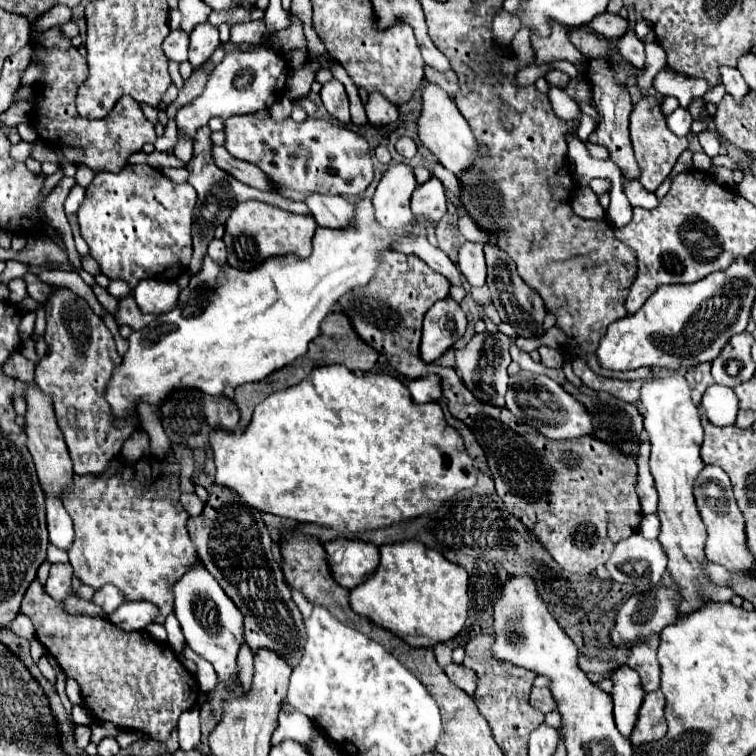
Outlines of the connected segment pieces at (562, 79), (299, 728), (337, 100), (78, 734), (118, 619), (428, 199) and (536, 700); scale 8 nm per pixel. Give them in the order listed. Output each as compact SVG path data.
M552 70L548 72L545 75L545 79L547 80L548 83L559 87L567 86L570 80L569 76L560 70Z
M299 712L279 714L279 726L273 732L273 744L281 744L283 740L295 740L299 744L309 744L313 740L315 726L313 722Z
M329 80L321 88L321 98L327 108L327 112L337 118L341 124L351 124L349 114L349 98L345 92L345 86L339 80Z
M79 724L79 726L75 728L75 742L77 742L77 746L79 746L79 748L85 748L85 746L89 744L89 740L91 740L91 728Z
M137 600L137 602L123 602L119 610L111 614L111 622L121 626L123 630L143 630L145 626L153 624L159 618L159 608L151 602Z
M431 178L417 186L411 198L411 210L415 216L427 216L431 222L439 222L447 214L447 196L441 180Z
M533 686L531 694L529 694L529 702L531 702L531 706L535 710L539 710L543 714L547 714L547 712L551 712L555 708L555 700L553 700L549 688L537 688L537 686Z

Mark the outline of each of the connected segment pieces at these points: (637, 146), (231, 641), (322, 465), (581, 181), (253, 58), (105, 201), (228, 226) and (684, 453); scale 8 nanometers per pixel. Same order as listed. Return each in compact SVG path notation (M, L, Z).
M643 94L631 112L631 144L633 144L635 158L637 158L637 164L641 170L639 182L643 184L645 190L655 192L659 188L659 184L673 170L679 154L687 148L687 138L677 138L665 124L665 116L661 112L659 100L651 94Z
M201 560L187 568L187 574L179 582L171 584L175 600L175 616L185 634L185 642L201 658L209 660L217 672L217 678L231 686L231 680L237 676L237 652L243 642L243 616L231 598L221 590L217 580L209 574Z
M343 364L315 368L297 386L273 392L261 404L257 404L257 408L253 412L253 420L249 422L249 426L245 426L245 430L241 434L229 432L223 428L215 428L209 434L209 442L211 442L211 450L213 450L213 460L217 466L215 482L219 486L233 490L239 498L243 498L243 502L247 506L251 506L259 512L269 512L269 514L275 514L281 518L291 518L297 522L321 524L321 526L327 526L327 528L339 530L339 532L363 532L363 530L391 526L395 522L409 520L409 518L415 518L421 514L431 514L453 494L457 494L463 488L471 488L477 482L477 472L473 468L471 456L467 454L467 450L463 446L463 438L459 436L459 432L455 428L451 428L445 422L443 410L437 402L415 404L411 400L407 386L399 378L395 378L391 374L383 374L383 372L351 372Z
M577 126L573 132L567 136L567 146L569 146L569 164L573 170L573 178L577 180L580 187L587 186L589 180L593 178L609 178L613 180L615 176L615 166L611 160L595 160L589 156L585 144L577 136Z
M259 48L253 52L227 54L223 62L217 64L209 74L205 90L193 102L179 108L175 116L179 130L183 130L185 136L193 142L195 130L199 130L199 126L207 126L207 122L219 114L249 114L269 110L285 90L287 70L289 68L285 58L273 50Z
M137 164L137 166L125 166L115 174L99 172L87 186L87 194L77 210L77 218L81 226L81 236L89 244L89 254L99 262L101 272L111 280L121 278L131 288L135 288L137 282L143 278L173 280L187 270L193 250L191 224L195 204L197 204L197 192L193 186L175 184L167 176L163 176L157 168Z
M247 200L233 208L231 216L225 222L225 236L223 242L227 244L227 262L241 270L251 270L257 264L261 264L269 256L277 254L297 254L301 258L307 258L311 254L311 240L315 236L317 222L309 214L293 214L283 208L259 202L259 200Z
M671 374L667 378L649 378L641 386L641 404L645 408L645 430L651 440L651 474L655 478L655 486L659 492L659 508L657 516L661 520L661 534L659 542L665 548L669 556L667 570L671 572L681 596L683 606L679 610L681 616L687 616L693 612L699 604L699 584L709 582L709 578L703 572L703 560L705 560L705 540L707 532L701 522L701 516L695 506L693 498L693 482L695 474L703 468L703 460L699 456L699 448L703 442L703 426L701 426L701 414L699 406L691 398L691 386L681 374Z

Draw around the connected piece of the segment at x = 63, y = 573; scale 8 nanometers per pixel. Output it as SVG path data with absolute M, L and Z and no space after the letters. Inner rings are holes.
M53 564L49 572L49 580L45 584L45 590L51 598L63 600L71 592L71 564Z

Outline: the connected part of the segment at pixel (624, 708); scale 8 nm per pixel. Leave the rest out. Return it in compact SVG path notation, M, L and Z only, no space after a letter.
M621 666L611 674L615 686L611 690L613 706L615 706L615 724L617 730L629 738L635 730L635 722L639 718L639 706L645 698L641 678L629 666Z

